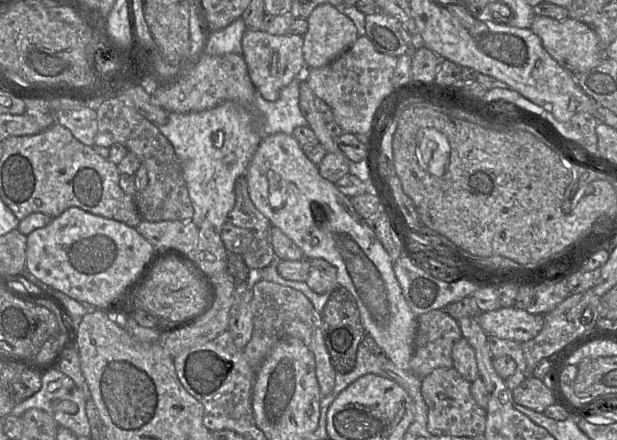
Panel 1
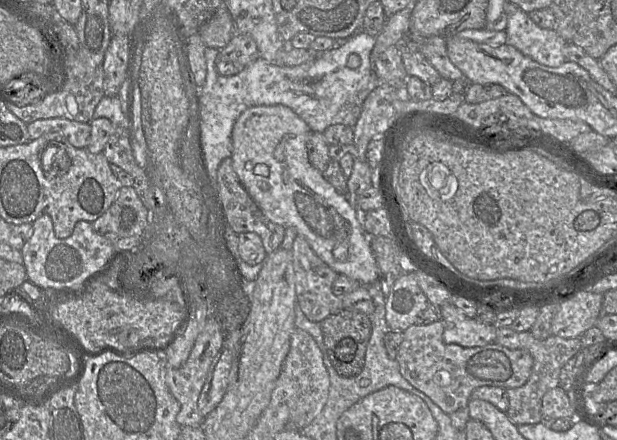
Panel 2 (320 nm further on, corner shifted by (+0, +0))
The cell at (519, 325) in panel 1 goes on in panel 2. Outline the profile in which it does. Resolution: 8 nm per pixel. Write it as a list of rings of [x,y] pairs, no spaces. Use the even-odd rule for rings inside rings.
[[[444,303],[440,307],[441,319],[445,322],[442,335],[445,343],[469,348],[495,342],[498,328],[493,324],[485,324],[476,318],[467,317],[453,303]]]

